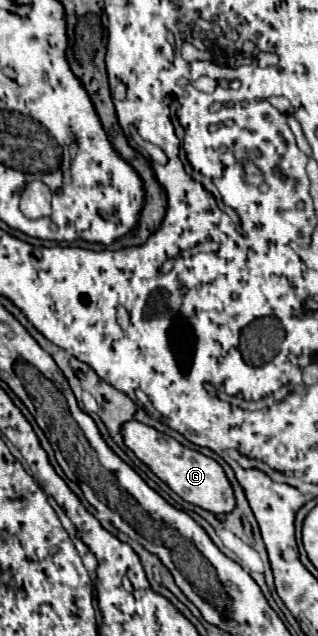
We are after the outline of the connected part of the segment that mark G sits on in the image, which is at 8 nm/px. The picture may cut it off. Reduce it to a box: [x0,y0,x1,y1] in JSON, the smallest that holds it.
[124,421,236,513]

